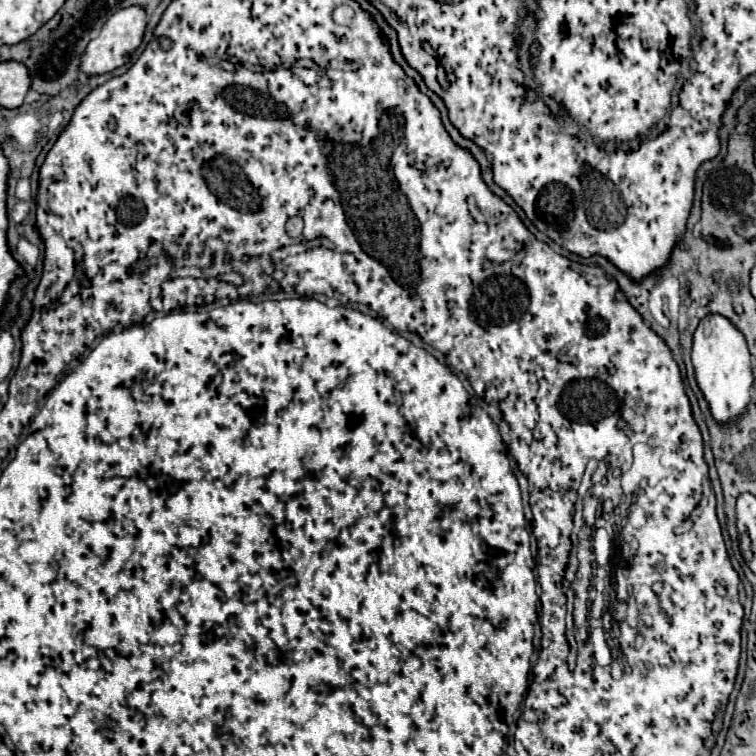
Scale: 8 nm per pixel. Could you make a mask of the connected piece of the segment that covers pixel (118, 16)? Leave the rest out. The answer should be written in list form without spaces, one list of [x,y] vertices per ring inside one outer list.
[[[131,6],[131,8],[125,8],[125,10],[119,10],[115,12],[101,28],[99,36],[93,38],[85,52],[83,52],[83,60],[79,64],[79,72],[87,74],[87,76],[99,76],[99,74],[105,74],[105,72],[111,72],[119,66],[123,66],[131,54],[137,50],[137,46],[141,44],[141,38],[143,38],[143,32],[145,32],[145,26],[147,26],[147,14],[145,14],[145,8],[139,8],[139,6]]]

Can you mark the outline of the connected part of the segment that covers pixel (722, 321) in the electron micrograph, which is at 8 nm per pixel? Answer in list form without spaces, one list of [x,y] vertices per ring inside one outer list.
[[[719,314],[701,318],[693,334],[691,360],[693,360],[697,384],[709,402],[713,418],[719,424],[735,420],[747,408],[753,386],[753,356],[749,354],[743,332],[739,332],[739,328],[731,324],[731,320]]]

